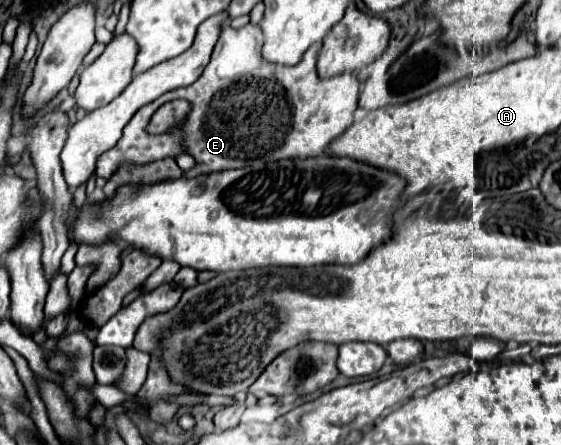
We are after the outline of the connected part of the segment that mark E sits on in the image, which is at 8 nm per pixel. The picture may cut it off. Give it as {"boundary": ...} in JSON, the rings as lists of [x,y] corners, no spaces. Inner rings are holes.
{"boundary":[[[225,21],[211,53],[211,61],[203,69],[201,77],[189,87],[173,89],[149,105],[143,105],[125,125],[119,143],[99,155],[95,173],[109,179],[109,175],[121,163],[149,163],[165,157],[177,159],[177,155],[183,151],[189,151],[189,155],[195,159],[195,167],[187,171],[187,177],[245,167],[253,159],[277,161],[285,157],[311,157],[325,153],[331,141],[343,135],[353,123],[359,99],[355,73],[319,79],[315,71],[317,53],[321,47],[319,43],[313,45],[313,49],[309,49],[295,67],[269,65],[261,57],[261,47],[263,33],[259,25],[249,23],[241,29],[231,29],[231,25]],[[173,99],[185,99],[191,103],[191,111],[183,123],[191,125],[189,145],[181,145],[177,141],[177,131],[167,131],[163,135],[145,133],[153,111]]]}

